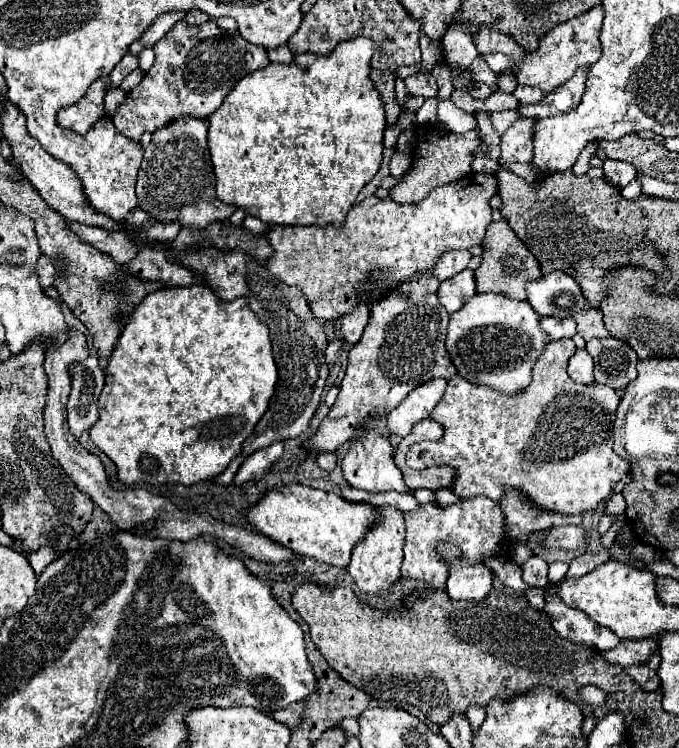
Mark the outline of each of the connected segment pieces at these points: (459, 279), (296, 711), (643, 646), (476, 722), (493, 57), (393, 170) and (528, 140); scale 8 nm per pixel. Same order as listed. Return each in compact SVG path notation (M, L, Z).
M470 268L444 280L440 284L440 290L438 290L440 304L450 314L460 310L464 306L464 302L468 302L474 294L476 294L476 282L474 282L474 270L470 270Z
M298 702L298 704L292 704L292 706L286 708L286 710L270 712L270 716L272 716L274 720L278 720L278 722L284 722L288 728L296 728L298 722L300 722L302 710L304 710L304 702Z
M648 638L648 640L622 640L616 648L604 652L602 656L610 664L628 668L628 666L648 662L654 652L658 652L658 642L654 638Z
M472 704L466 712L466 717L468 718L472 728L474 728L474 732L476 732L476 728L480 728L480 724L482 724L486 718L486 710L484 710L482 706Z
M484 54L484 58L494 74L502 74L502 72L508 72L508 68L512 68L512 58L504 54Z
M396 152L392 156L392 160L390 160L390 174L392 176L400 176L400 174L404 174L410 168L410 164L412 164L412 158L408 154Z
M518 118L502 136L502 156L504 162L532 162L532 128L536 120L534 118Z

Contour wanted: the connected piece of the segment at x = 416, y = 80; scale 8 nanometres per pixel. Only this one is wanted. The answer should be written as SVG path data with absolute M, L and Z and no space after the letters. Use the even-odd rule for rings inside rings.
M412 74L404 80L406 88L410 94L418 94L418 96L424 96L424 98L432 98L436 94L436 88L434 88L434 78L432 74Z

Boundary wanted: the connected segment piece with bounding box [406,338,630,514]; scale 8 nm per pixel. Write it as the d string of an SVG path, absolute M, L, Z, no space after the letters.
M570 338L552 340L534 364L532 384L516 396L502 396L488 386L470 384L458 374L452 376L440 404L430 414L432 420L444 426L444 438L440 442L414 444L406 456L408 466L414 470L430 466L454 468L456 480L452 484L452 492L460 498L488 496L498 502L506 488L518 488L534 504L550 512L584 514L588 510L596 510L596 506L606 500L614 486L630 472L630 464L612 448L612 424L620 398L608 386L576 384L566 372L572 352L576 352L576 346Z

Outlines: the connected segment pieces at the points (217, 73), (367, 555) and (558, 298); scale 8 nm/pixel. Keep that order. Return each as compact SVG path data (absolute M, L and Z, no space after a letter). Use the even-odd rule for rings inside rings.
M178 22L168 36L160 38L154 46L156 52L156 60L154 66L144 74L142 82L130 90L126 94L124 104L120 104L120 108L116 108L116 114L112 116L114 126L128 138L132 140L140 140L142 132L154 132L160 126L166 126L168 122L184 116L184 114L192 114L198 118L208 118L214 110L220 108L222 100L228 96L228 92L236 86L236 82L240 82L246 74L254 72L254 70L262 70L266 68L266 50L260 46L254 46L250 42L246 42L240 34L230 34L218 28L216 22L206 22L200 26L190 26L186 22Z
M376 506L376 514L380 516L378 524L368 530L368 536L352 548L352 560L348 564L348 572L360 590L368 594L382 594L388 592L390 586L400 578L400 564L402 564L402 546L404 546L404 512L394 506Z
M556 270L526 286L528 302L540 316L568 318L584 310L580 286L564 272Z

